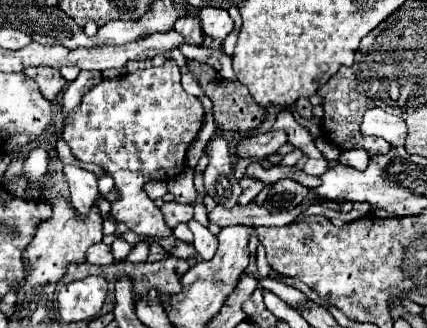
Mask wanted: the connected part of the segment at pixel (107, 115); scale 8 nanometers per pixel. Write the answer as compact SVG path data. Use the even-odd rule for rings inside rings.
M166 59L160 67L138 69L116 81L100 81L92 87L84 95L80 109L72 113L62 139L74 157L84 163L96 163L114 177L118 191L118 199L112 201L114 219L126 223L138 235L164 239L172 235L172 229L142 187L146 181L168 181L184 171L186 151L196 139L202 119L200 101L180 85L180 67L174 59Z

